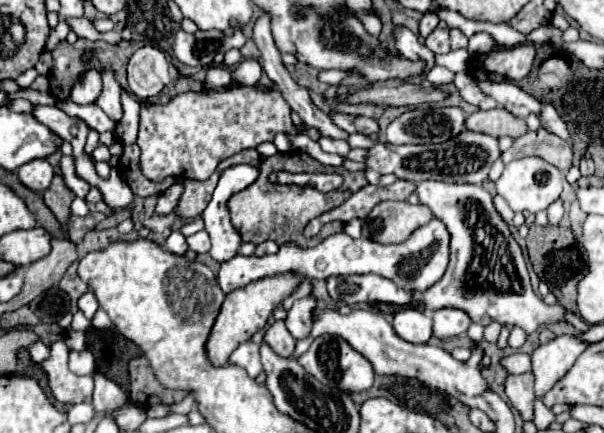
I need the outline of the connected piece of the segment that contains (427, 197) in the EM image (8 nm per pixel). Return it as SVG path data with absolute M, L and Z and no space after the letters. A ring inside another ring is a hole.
M424 180L416 184L416 194L420 204L426 204L436 218L444 220L452 234L448 270L422 294L426 310L458 308L476 324L500 322L502 326L520 326L526 334L536 332L540 324L566 322L564 306L548 306L534 294L522 250L512 238L508 224L496 212L486 188Z

